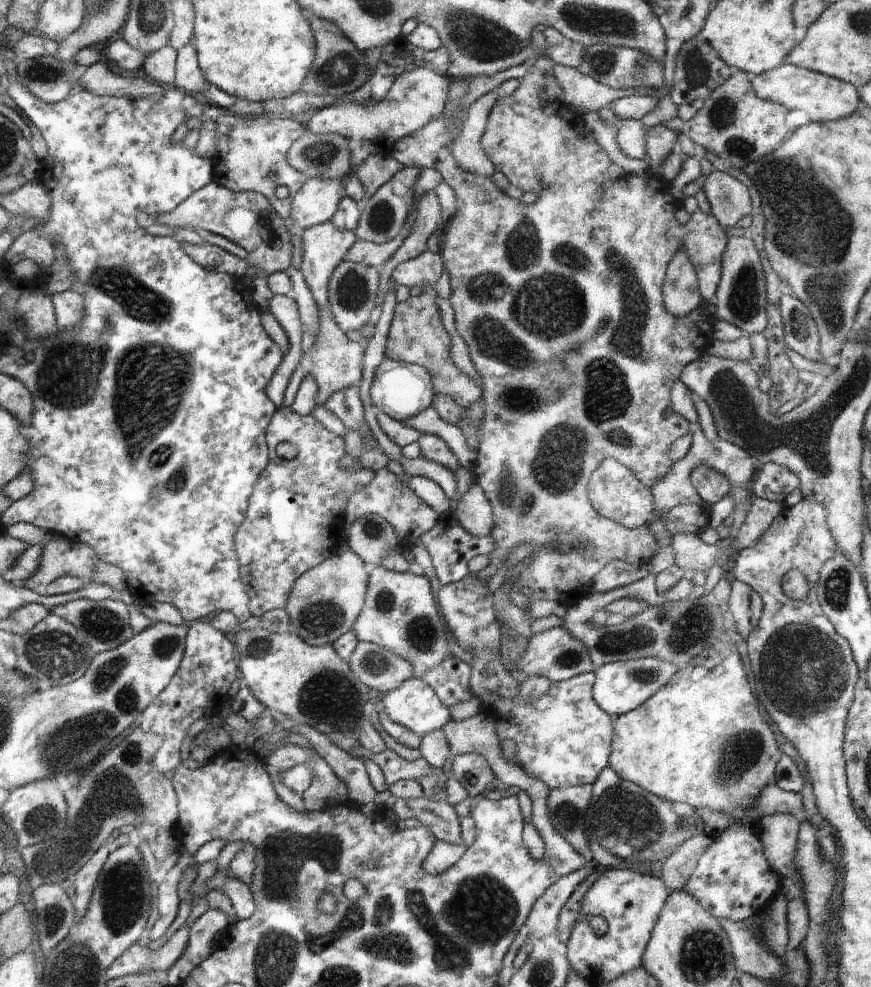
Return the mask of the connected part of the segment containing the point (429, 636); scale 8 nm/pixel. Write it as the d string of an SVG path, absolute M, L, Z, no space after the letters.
M382 566L372 570L366 604L353 631L360 641L376 643L406 659L418 678L450 658L448 638L442 630L432 587L425 575L392 572Z

